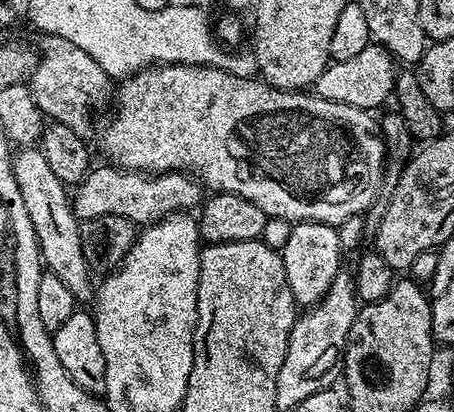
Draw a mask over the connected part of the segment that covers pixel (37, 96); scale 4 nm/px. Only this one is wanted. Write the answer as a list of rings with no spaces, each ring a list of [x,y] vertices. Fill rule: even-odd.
[[[46,35],[43,40],[38,64],[28,80],[36,105],[47,120],[68,125],[68,129],[77,135],[89,136],[90,114],[109,99],[111,102],[112,80],[92,57],[88,57],[88,53],[84,53],[84,49],[72,45],[72,41],[64,41],[59,35]]]

